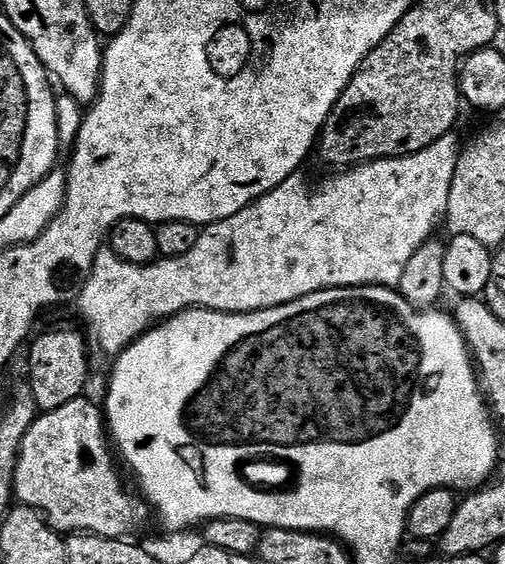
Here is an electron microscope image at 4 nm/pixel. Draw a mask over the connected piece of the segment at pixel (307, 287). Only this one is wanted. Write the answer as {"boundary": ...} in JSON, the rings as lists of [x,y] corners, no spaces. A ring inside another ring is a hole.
{"boundary":[[[452,133],[433,141],[425,149],[421,149],[412,155],[402,155],[396,159],[372,159],[370,163],[360,163],[357,167],[344,170],[342,173],[335,173],[332,179],[323,179],[314,187],[307,179],[302,179],[302,174],[296,173],[290,175],[277,189],[265,193],[255,203],[251,203],[241,213],[233,213],[233,217],[223,219],[219,223],[212,223],[202,228],[197,245],[189,249],[189,253],[184,255],[172,255],[170,257],[160,258],[153,263],[130,263],[125,261],[110,249],[100,249],[93,263],[91,276],[83,284],[82,291],[77,296],[79,311],[83,314],[85,322],[91,326],[90,334],[93,336],[93,343],[100,347],[105,354],[110,357],[118,357],[129,344],[136,339],[146,335],[152,327],[168,320],[173,315],[179,315],[183,311],[189,311],[196,307],[204,307],[207,311],[264,311],[280,307],[286,303],[297,301],[306,295],[312,295],[318,291],[328,291],[334,287],[350,289],[350,287],[360,287],[366,289],[369,287],[389,287],[398,288],[401,277],[405,273],[405,267],[409,261],[413,261],[413,253],[421,249],[428,239],[432,238],[435,223],[442,224],[447,214],[449,205],[450,190],[453,189],[454,174],[457,173],[457,163],[461,150],[458,134]]]}

